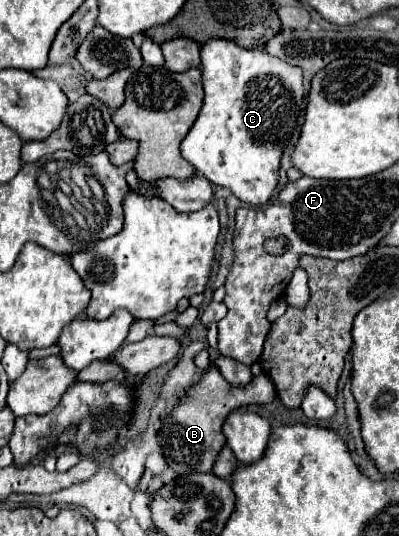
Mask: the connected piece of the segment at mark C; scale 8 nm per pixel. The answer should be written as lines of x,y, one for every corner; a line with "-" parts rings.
209,39
201,47
203,73
203,109
181,143
181,155
213,185
229,189
235,197
251,207
267,205
279,183
281,155
295,133
299,117
305,109
303,69
285,63
261,49
243,49
233,41

